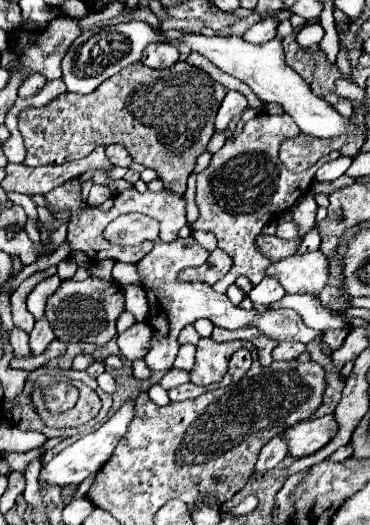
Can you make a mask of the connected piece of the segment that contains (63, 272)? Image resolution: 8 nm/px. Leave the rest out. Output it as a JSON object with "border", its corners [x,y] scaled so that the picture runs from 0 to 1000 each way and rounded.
{"border":[[[170,495],[154,505],[154,522],[165,533],[186,531],[200,526],[211,507],[192,497]]]}

